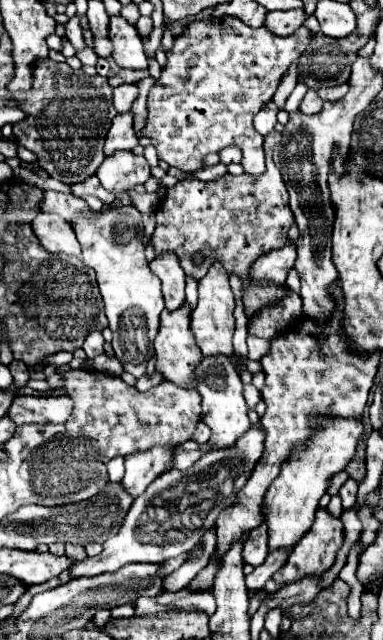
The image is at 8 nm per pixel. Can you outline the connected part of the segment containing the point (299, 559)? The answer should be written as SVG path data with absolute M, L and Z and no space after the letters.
M324 508L316 512L316 520L312 524L312 532L314 534L306 534L294 548L294 552L290 554L288 562L272 576L272 580L278 584L278 586L286 586L286 584L294 584L294 582L300 582L304 578L312 578L312 576L322 576L332 564L334 564L334 558L336 558L336 552L342 544L342 538L344 538L344 532L342 532L342 522L332 518Z

